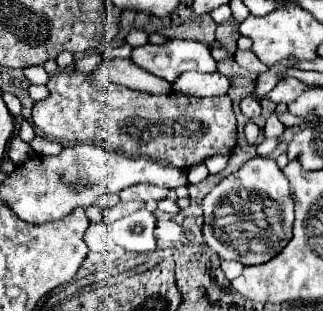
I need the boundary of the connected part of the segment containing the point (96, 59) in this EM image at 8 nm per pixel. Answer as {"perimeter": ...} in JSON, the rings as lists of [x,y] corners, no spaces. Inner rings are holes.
{"perimeter":[[[100,52],[98,54],[90,54],[90,56],[84,56],[82,60],[78,60],[76,68],[80,72],[94,72],[102,64],[102,60],[104,60],[104,56]]]}

